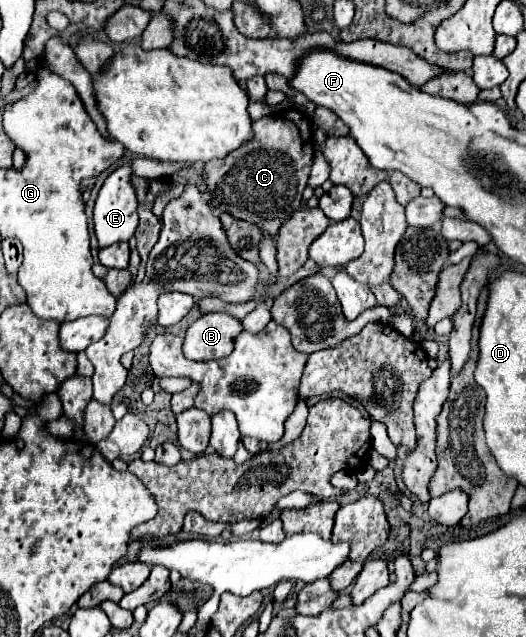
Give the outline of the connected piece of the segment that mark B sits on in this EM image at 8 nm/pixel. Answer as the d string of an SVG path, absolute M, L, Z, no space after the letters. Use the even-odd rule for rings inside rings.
M226 312L202 314L184 336L184 356L190 360L218 360L234 350L234 340L242 332L242 322Z

